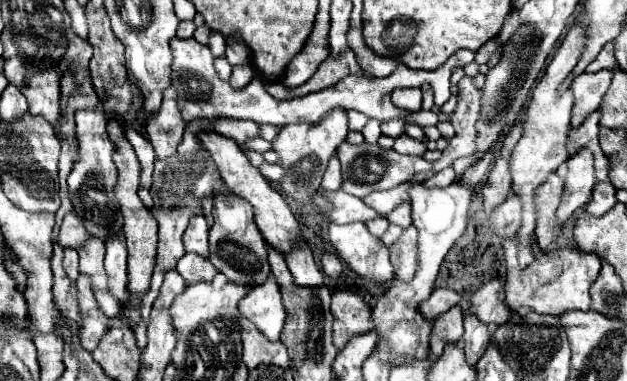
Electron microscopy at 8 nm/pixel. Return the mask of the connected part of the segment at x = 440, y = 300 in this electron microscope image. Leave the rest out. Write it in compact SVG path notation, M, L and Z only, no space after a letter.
M435 289L433 295L425 303L421 303L421 313L431 321L437 315L445 313L447 309L455 307L459 301L461 301L461 295L457 291L453 291L453 289Z

